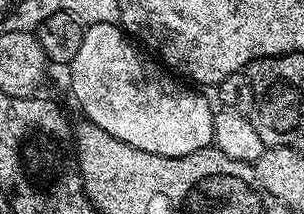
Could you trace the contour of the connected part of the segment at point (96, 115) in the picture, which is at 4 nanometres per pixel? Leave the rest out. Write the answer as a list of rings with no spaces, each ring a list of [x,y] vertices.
[[[116,23],[88,24],[79,53],[67,64],[67,71],[69,87],[85,114],[82,116],[111,133],[111,137],[143,149],[143,153],[187,157],[187,153],[195,153],[213,143],[214,104],[209,104],[199,92],[192,91],[197,89],[178,81],[164,66],[154,62]]]

